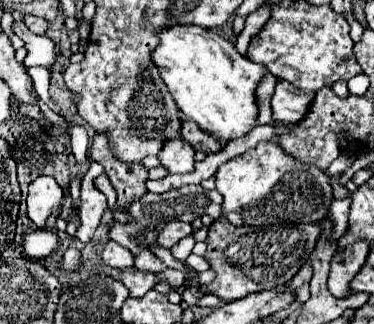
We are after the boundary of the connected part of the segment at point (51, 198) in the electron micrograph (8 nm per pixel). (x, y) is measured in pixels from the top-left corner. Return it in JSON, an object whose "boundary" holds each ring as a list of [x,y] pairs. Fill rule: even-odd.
{"boundary":[[[38,177],[28,185],[28,217],[36,227],[44,227],[46,219],[58,211],[62,195],[62,187],[54,177]]]}

